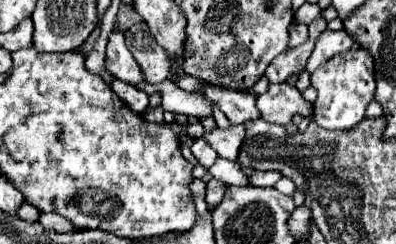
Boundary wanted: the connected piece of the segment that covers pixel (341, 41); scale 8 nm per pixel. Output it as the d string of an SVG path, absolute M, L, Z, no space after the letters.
M325 29L317 43L315 43L315 49L307 61L307 71L313 73L317 67L321 67L321 63L329 61L333 55L341 53L341 51L347 51L349 47L353 45L353 39L347 35L347 31L331 31L331 29Z

